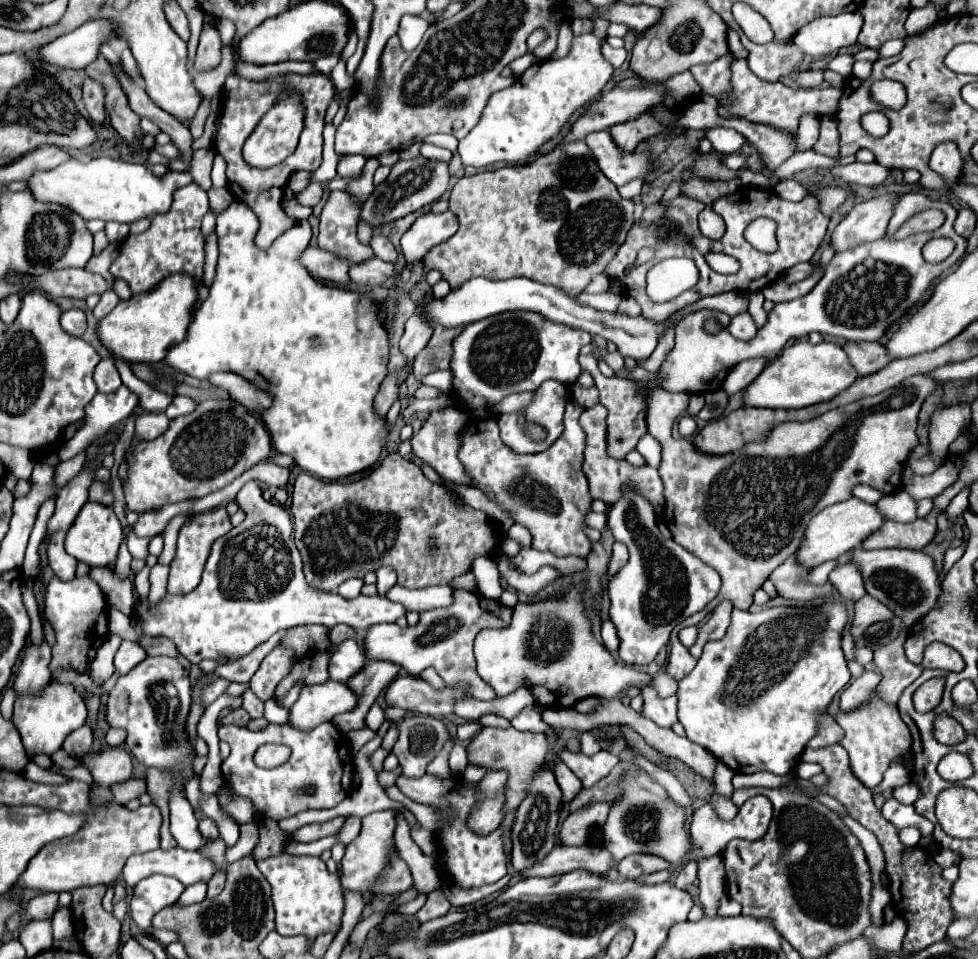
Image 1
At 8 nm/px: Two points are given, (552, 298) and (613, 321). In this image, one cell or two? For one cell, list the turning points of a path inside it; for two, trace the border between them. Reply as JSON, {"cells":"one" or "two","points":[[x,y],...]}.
{"cells":"one","points":[[559,301]]}

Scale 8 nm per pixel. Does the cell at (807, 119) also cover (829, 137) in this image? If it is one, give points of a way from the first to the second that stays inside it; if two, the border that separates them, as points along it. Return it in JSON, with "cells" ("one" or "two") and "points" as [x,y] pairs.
{"cells":"two","points":[[812,149],[819,139],[821,117]]}

